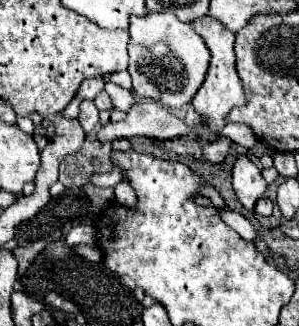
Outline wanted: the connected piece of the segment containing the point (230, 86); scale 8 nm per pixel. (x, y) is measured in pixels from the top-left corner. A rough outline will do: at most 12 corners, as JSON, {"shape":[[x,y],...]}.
{"shape":[[212,16],[192,22],[212,54],[192,106],[210,132],[246,106],[236,36]]}

